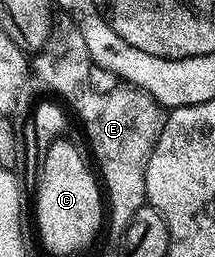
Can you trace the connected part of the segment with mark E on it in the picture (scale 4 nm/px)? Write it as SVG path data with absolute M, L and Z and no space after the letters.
M68 16L54 21L47 40L31 58L35 78L37 74L38 80L47 89L54 90L66 107L73 106L85 125L85 134L93 149L92 161L107 199L107 234L109 230L113 240L120 240L125 235L127 224L131 224L131 216L146 205L147 160L151 160L151 152L155 152L167 114L161 103L137 86L126 85L111 92L95 92L87 85L90 65L87 40L83 40L80 26Z

